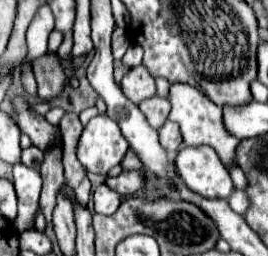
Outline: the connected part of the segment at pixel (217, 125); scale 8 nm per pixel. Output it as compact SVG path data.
M171 85L171 93L169 93L169 101L171 101L171 113L169 119L181 125L181 135L185 145L209 145L217 151L219 159L223 161L223 165L229 169L235 165L235 151L241 143L241 139L237 139L235 135L231 135L225 129L223 123L223 113L221 107L217 107L211 99L207 99L201 91L197 91L191 85Z

